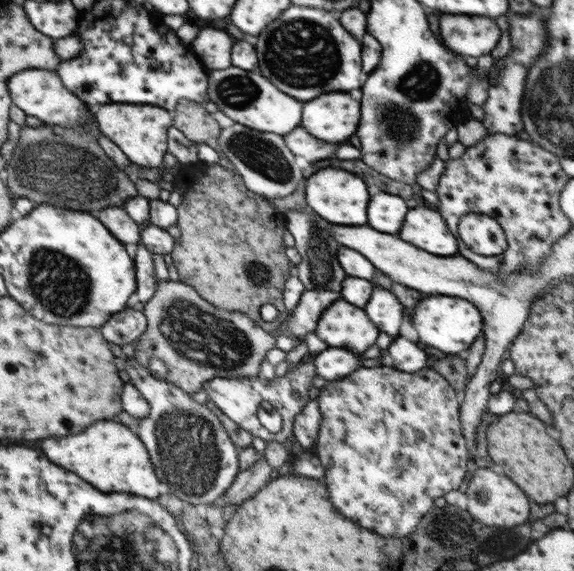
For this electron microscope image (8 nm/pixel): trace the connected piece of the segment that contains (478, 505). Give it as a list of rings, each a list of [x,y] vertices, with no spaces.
[[[491,469],[475,471],[469,481],[466,494],[468,495],[467,511],[483,523],[483,525],[495,525],[495,527],[513,527],[517,523],[523,523],[529,515],[529,499],[527,495],[505,475],[497,475]]]

